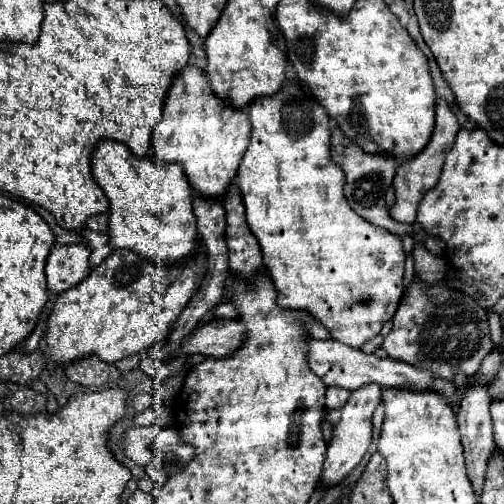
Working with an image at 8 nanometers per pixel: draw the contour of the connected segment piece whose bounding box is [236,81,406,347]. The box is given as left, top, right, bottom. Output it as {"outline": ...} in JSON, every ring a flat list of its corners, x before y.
{"outline":[[284,81,282,89,278,93,254,99,248,107,248,113,250,113,250,121,252,121,252,139,250,139,250,145,248,145,244,157,242,157,236,181,238,181,238,189,242,193,242,201,246,207,246,219,248,219,250,231,256,235,256,239,260,243,264,267,268,269,268,275,272,277,274,287,276,287,276,293,278,293,276,301,284,309,310,311,322,325,326,325,332,339,342,341,350,347,362,347,362,343,366,343,368,339,378,335,382,325,392,319,392,315,400,303,400,297,404,293,402,279,404,279,404,257,406,255,402,249,402,239,398,235,390,233,388,229,382,229,378,225,368,223,366,219,360,219,360,215,356,211,350,211,350,205,346,203,346,197,344,197,344,183,346,183,344,171,330,157,330,117,322,109,322,105,318,105,318,101,310,95,310,91,306,91,306,87,300,87,294,81]]}

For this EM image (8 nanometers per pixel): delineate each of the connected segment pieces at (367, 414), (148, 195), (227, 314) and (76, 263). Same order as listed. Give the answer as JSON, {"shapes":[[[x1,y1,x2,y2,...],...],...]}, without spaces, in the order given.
{"shapes":[[[376,383,362,385,362,387,352,391,350,399,342,407,342,417,340,417,338,425,334,427,334,435,332,435,332,441,328,445,328,453,326,453,326,463,322,467,322,479,328,485,340,483,360,463,360,459,368,451,370,441,372,441,372,413,376,411,376,407,382,401,380,393,382,393,382,387]],[[100,139,92,153,92,175,110,201,108,227,112,249,130,249,142,257,154,259,156,263,180,263,196,251,198,231,192,211,192,187,178,163,156,163,148,155,136,157,124,143]],[[222,301,222,303,214,309,214,313,218,313,220,319,236,319,236,317,238,317,238,311,234,309,234,305,232,305,230,301]],[[54,245,46,263,48,291,62,293,78,285,90,275,90,247,86,245]]]}

